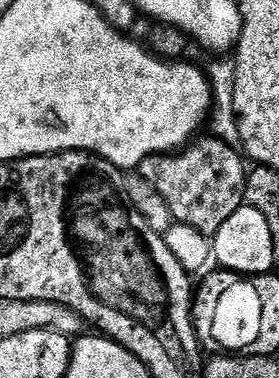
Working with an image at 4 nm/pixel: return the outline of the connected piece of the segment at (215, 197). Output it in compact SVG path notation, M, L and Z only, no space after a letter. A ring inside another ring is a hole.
M212 134L205 140L196 138L187 146L162 156L147 156L139 166L139 173L170 208L173 221L185 224L202 235L212 238L222 224L240 207L244 206L244 183L248 172L246 160L233 145Z

